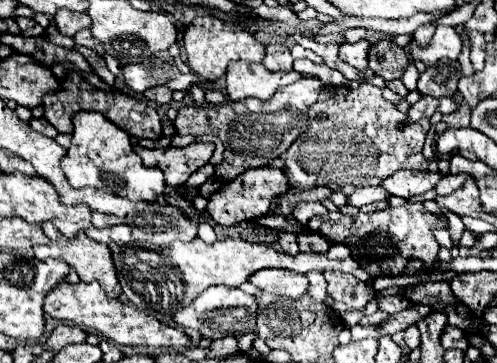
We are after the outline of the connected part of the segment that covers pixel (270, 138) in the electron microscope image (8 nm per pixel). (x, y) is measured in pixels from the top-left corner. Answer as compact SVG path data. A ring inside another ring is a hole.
M303 78L278 88L272 100L260 102L260 100L240 100L240 104L224 104L224 106L182 106L178 108L178 116L174 120L174 128L178 134L214 134L218 136L226 150L222 164L216 166L216 174L222 176L224 182L236 178L244 170L260 168L270 164L274 158L278 158L300 132L308 126L308 108L318 100L318 94L322 92L324 84L317 78Z

